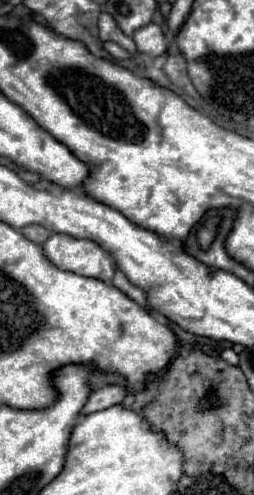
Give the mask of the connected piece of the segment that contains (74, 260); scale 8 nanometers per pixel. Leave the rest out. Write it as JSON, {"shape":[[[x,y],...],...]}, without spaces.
{"shape":[[[54,233],[42,249],[50,263],[54,263],[58,269],[102,281],[110,281],[114,277],[114,261],[94,241],[72,239],[68,235]]]}

